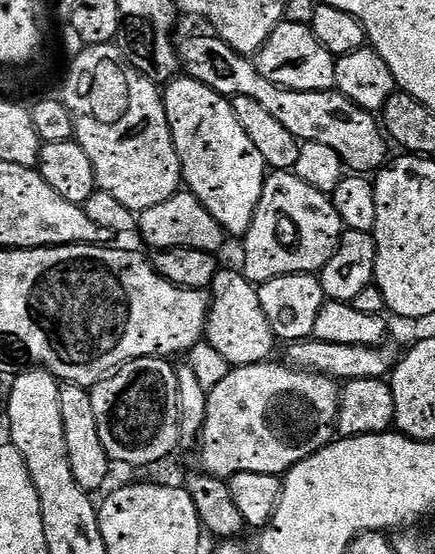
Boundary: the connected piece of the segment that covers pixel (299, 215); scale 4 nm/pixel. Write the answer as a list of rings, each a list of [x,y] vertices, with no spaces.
[[[275,171],[267,174],[260,205],[256,205],[252,225],[241,240],[240,270],[246,276],[246,280],[255,285],[272,281],[278,275],[309,275],[321,272],[322,266],[338,248],[343,230],[340,213],[336,213],[331,196],[326,195],[320,189],[312,189],[312,185],[304,185],[304,181],[300,181],[300,177],[293,171]]]

